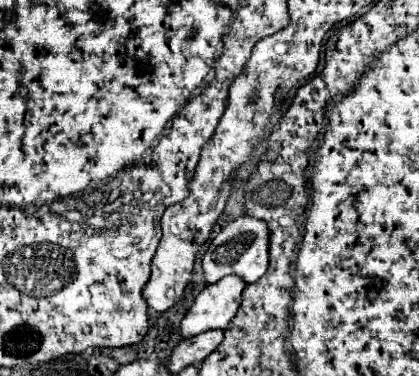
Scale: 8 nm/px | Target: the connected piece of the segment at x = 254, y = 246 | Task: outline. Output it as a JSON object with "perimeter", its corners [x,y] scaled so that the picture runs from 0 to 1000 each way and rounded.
{"perimeter":[[[573,574],[554,590],[544,590],[525,622],[501,644],[487,686],[482,686],[482,713],[487,713],[487,739],[492,750],[516,750],[544,729],[573,734],[582,750],[601,755],[621,734],[635,729],[640,718],[640,676],[644,676],[644,606],[630,585],[601,580],[601,574]]]}

